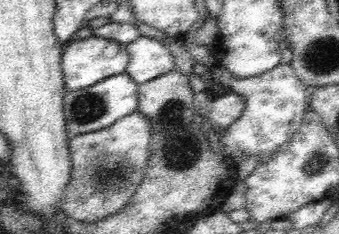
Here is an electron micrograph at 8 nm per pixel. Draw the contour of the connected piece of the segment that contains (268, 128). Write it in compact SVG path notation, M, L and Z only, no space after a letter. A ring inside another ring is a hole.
M215 64L210 68L208 77L231 87L234 93L245 97L244 111L240 118L225 130L220 130L221 143L230 156L245 154L262 159L271 157L280 145L290 141L290 137L302 124L304 113L310 108L307 85L290 64L280 64L262 75L244 79L232 76L224 66Z

